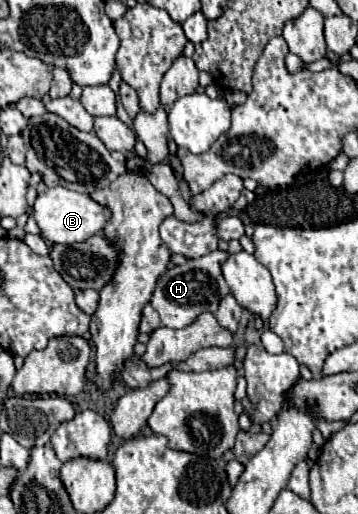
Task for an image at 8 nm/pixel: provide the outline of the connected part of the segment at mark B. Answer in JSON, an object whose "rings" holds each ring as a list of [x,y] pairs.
{"rings":[[[64,186],[48,188],[44,194],[38,194],[32,206],[32,218],[36,220],[40,234],[50,244],[74,244],[84,242],[86,238],[98,234],[108,222],[108,210],[96,204],[88,194],[72,192]]]}

